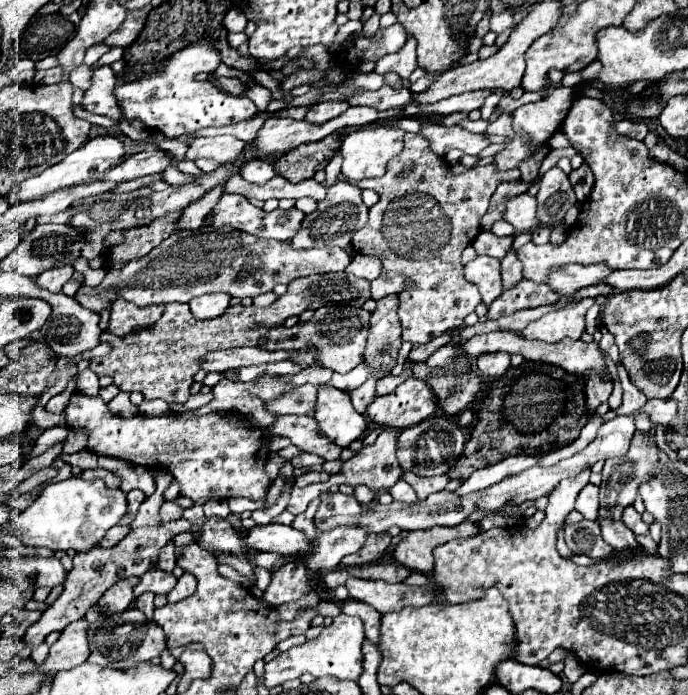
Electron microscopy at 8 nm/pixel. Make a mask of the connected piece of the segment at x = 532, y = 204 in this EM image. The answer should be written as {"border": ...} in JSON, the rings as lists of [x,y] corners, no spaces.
{"border":[[[522,193],[520,197],[514,197],[512,201],[508,201],[504,221],[514,225],[516,233],[526,233],[536,229],[540,225],[536,217],[536,197]]]}

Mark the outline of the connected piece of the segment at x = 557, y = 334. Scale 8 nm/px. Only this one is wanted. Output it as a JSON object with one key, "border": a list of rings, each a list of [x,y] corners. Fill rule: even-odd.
{"border":[[[582,299],[574,307],[564,307],[564,309],[546,313],[544,317],[524,327],[522,335],[526,339],[540,339],[546,343],[558,343],[564,337],[580,339],[582,333],[586,331],[584,315],[592,303],[594,299]]]}

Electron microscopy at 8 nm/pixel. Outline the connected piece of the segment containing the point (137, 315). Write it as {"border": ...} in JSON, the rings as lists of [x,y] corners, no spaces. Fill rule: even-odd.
{"border":[[[116,301],[110,309],[110,325],[108,333],[114,335],[128,335],[136,327],[142,325],[154,325],[164,311],[164,305],[150,305],[150,307],[136,307],[128,301]]]}

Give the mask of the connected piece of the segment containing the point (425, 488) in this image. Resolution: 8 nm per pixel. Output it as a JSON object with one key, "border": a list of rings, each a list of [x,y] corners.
{"border":[[[404,471],[402,473],[402,479],[406,483],[412,485],[412,489],[416,491],[418,499],[426,499],[430,493],[436,493],[436,491],[442,491],[446,487],[446,483],[450,481],[448,475],[436,475],[436,477],[418,477],[414,475],[412,471]]]}

